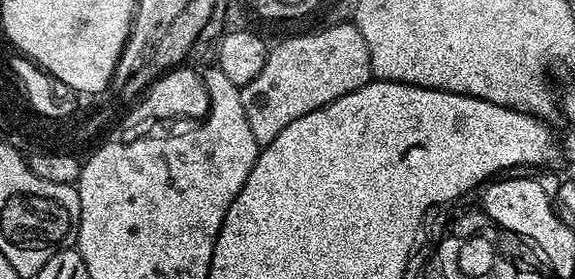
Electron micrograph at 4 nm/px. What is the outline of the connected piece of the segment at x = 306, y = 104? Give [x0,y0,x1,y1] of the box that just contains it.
[240,22,373,145]

